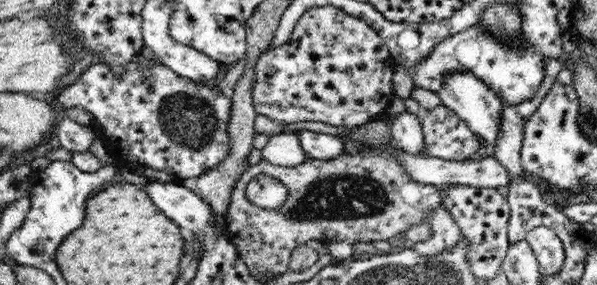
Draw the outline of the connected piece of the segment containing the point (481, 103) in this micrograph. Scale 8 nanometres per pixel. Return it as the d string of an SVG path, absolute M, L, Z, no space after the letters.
M453 73L445 76L443 86L438 90L438 96L442 100L442 105L451 109L467 125L472 133L481 136L485 143L495 147L498 137L501 136L502 115L504 110L503 100L498 97L483 81L480 81L471 73Z

